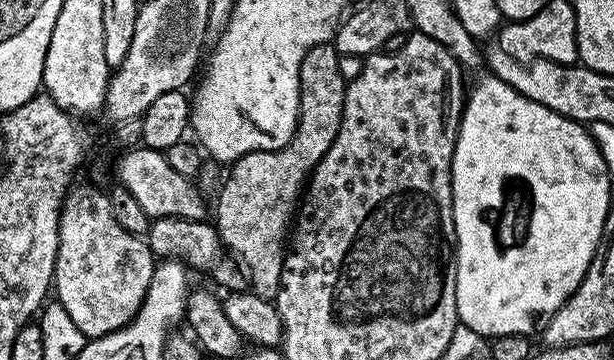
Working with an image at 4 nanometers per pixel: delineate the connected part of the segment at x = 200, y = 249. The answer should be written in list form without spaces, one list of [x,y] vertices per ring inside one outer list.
[[[155,217],[149,222],[147,240],[154,258],[180,261],[190,270],[198,269],[201,273],[210,273],[225,291],[237,291],[243,285],[243,273],[236,260],[227,252],[216,224],[208,220],[188,221],[182,217]]]

